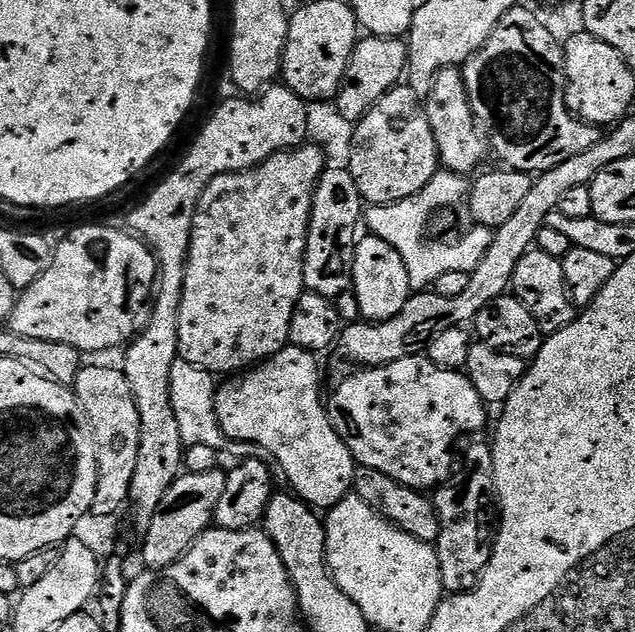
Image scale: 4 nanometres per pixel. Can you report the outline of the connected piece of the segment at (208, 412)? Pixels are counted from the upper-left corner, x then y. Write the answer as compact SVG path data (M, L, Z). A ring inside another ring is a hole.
M178 358L175 366L171 366L171 406L175 410L175 419L179 421L179 434L183 438L183 442L187 446L211 446L218 454L230 452L231 455L237 456L236 458L260 457L262 450L257 444L242 444L223 434L217 417L217 390L219 384L218 381L213 380L216 380L214 373L203 370L186 360Z

